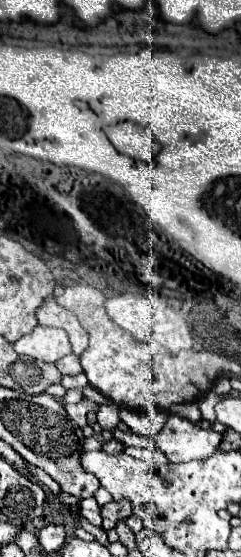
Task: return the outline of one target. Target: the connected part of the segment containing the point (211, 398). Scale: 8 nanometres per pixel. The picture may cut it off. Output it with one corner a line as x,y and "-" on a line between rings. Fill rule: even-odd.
208,391
199,400
199,409
202,414
202,419
214,423
216,421
216,414
214,407
219,400
223,399
223,396
218,396
214,391

